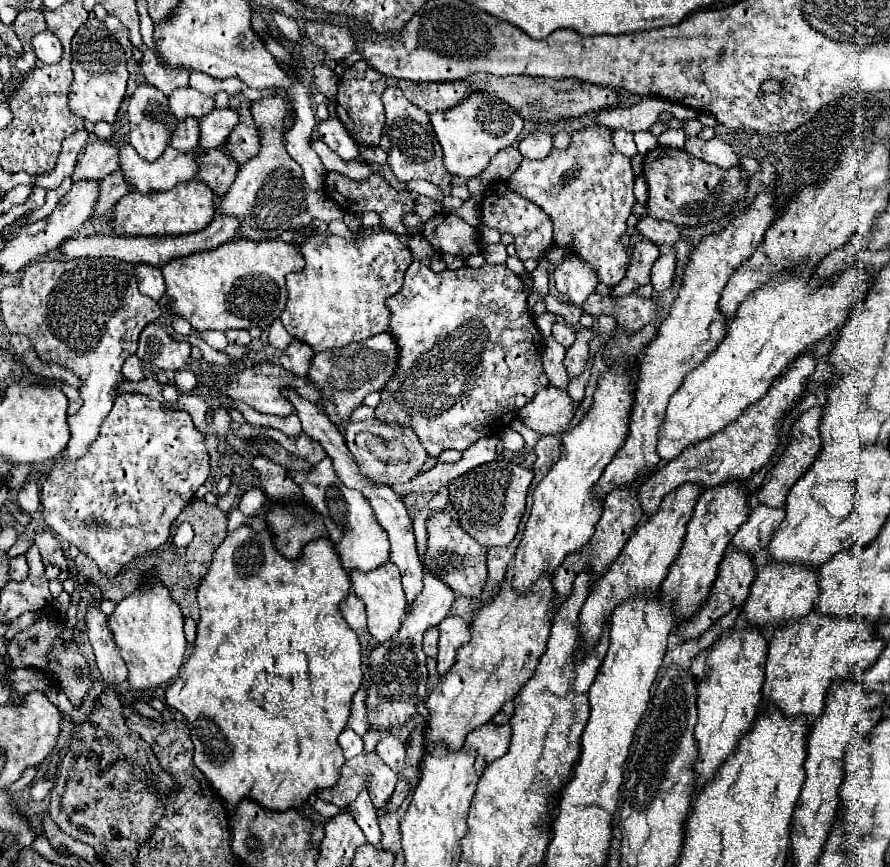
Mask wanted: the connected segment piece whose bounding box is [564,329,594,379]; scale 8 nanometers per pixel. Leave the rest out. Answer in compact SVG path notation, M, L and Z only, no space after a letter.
M582 329L578 331L576 335L576 341L574 345L566 351L566 357L564 357L564 365L566 365L566 371L572 377L580 375L584 369L586 369L586 359L588 359L588 343L590 339L594 337L592 329Z

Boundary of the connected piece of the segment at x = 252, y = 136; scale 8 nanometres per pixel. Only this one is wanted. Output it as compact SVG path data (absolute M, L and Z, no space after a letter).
M234 95L230 99L230 107L234 107L238 111L240 123L230 133L226 151L230 153L230 157L236 159L238 165L244 165L248 159L252 159L254 155L258 155L260 137L258 137L254 119L250 115L250 101L244 95Z

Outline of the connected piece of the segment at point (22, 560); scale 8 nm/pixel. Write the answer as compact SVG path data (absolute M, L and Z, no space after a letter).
M18 555L14 559L10 559L10 577L14 581L24 581L28 575L28 563L24 555Z

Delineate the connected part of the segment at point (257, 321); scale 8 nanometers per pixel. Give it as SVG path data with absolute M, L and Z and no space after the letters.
M238 239L228 241L214 251L200 251L198 255L186 255L182 259L174 259L162 267L162 275L166 279L166 295L164 299L170 305L170 313L186 319L194 331L202 333L208 329L226 331L226 329L250 329L260 327L266 329L278 319L286 305L286 281L284 277L292 271L302 271L304 259L300 251L292 243L284 241L250 241Z

